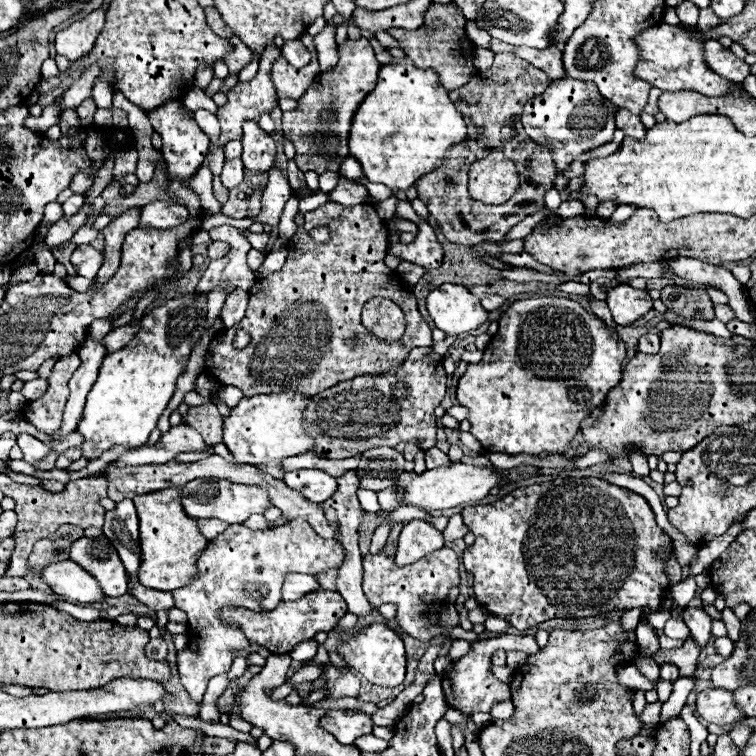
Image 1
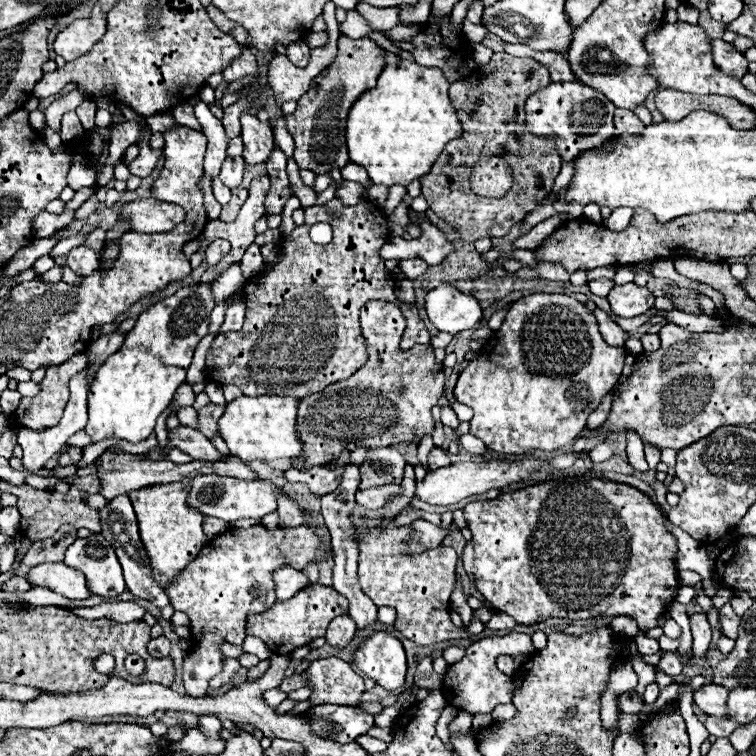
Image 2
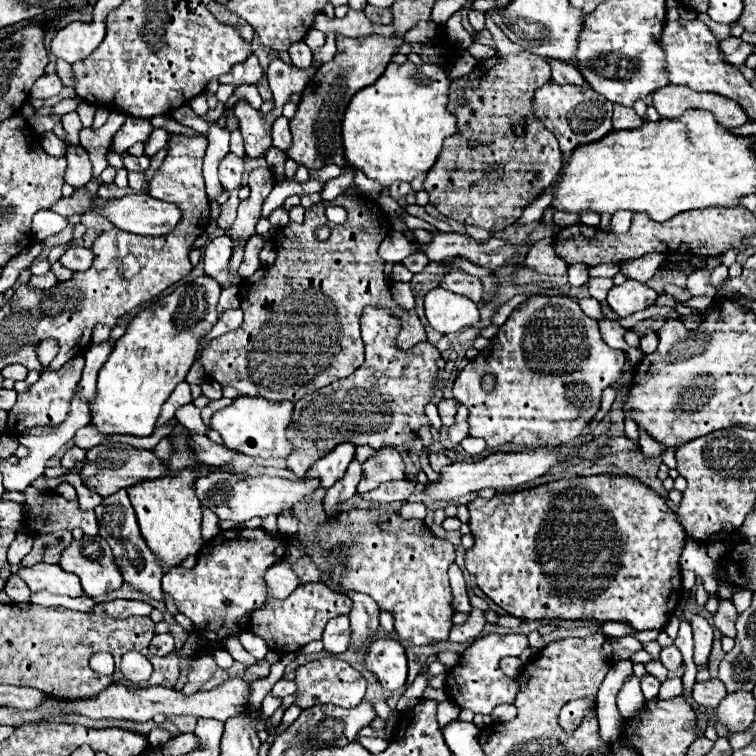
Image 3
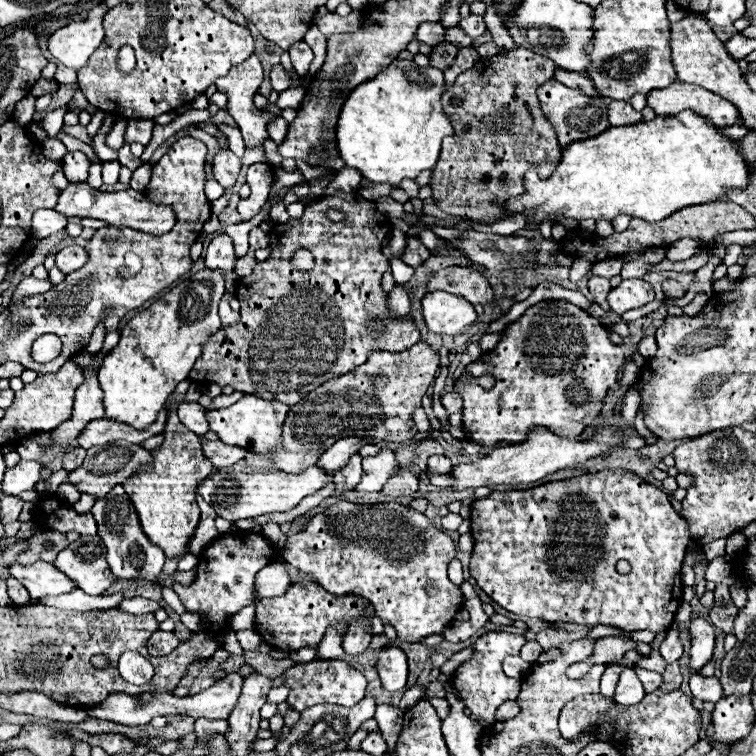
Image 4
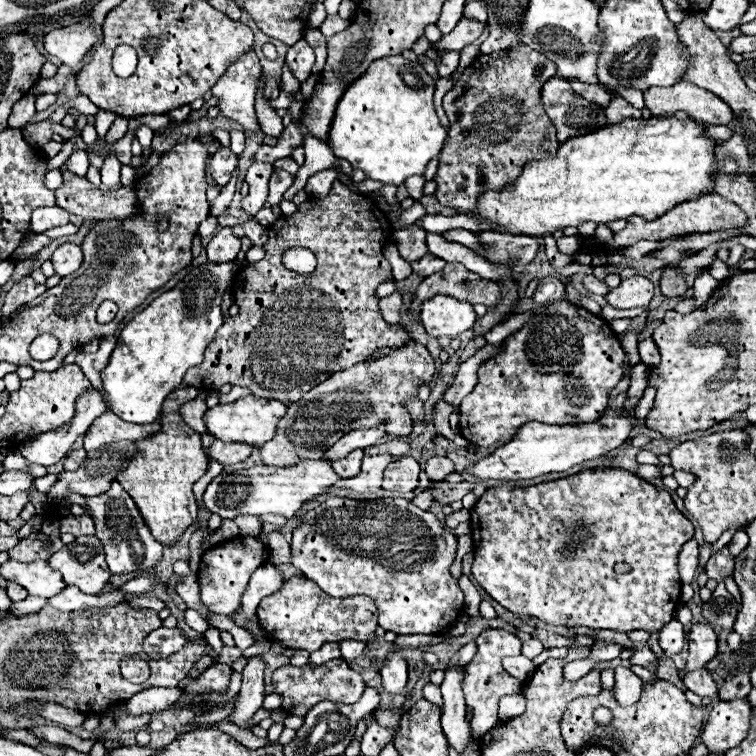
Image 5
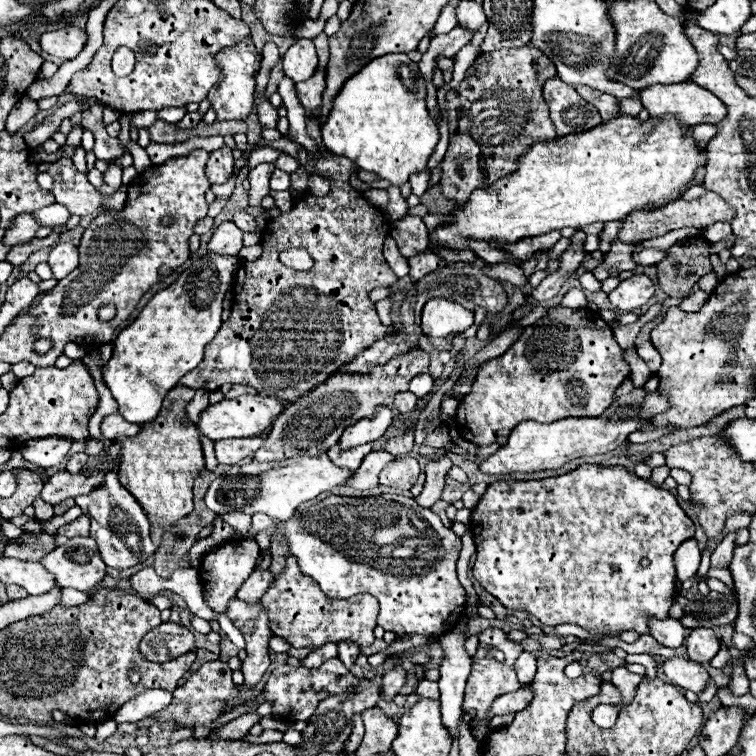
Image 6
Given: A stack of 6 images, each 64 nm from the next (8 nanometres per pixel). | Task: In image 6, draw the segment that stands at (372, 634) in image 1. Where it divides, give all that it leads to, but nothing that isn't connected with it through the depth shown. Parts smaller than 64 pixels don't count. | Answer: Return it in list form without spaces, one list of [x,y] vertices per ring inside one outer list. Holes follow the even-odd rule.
[[[390,670],[382,676],[382,698],[392,702],[394,696],[400,692],[400,688],[404,686],[404,670]]]

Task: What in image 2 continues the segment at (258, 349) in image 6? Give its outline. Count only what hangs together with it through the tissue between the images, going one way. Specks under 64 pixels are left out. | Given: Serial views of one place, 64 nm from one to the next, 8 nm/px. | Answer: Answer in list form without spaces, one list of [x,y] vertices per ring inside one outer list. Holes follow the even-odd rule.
[[[340,200],[326,206],[306,208],[306,222],[296,226],[288,236],[280,238],[280,262],[264,272],[256,274],[244,286],[246,300],[246,320],[242,330],[232,334],[220,334],[214,338],[208,354],[206,354],[206,376],[218,384],[234,384],[242,390],[244,396],[292,396],[306,398],[308,394],[316,394],[324,390],[332,382],[340,382],[350,378],[360,366],[366,362],[366,342],[360,332],[358,314],[360,306],[370,300],[386,300],[396,304],[404,318],[406,330],[402,334],[402,350],[410,350],[416,344],[428,344],[430,336],[424,322],[418,316],[414,304],[404,304],[394,296],[394,278],[384,268],[384,260],[380,258],[380,246],[388,240],[388,218],[382,210],[364,200],[354,206],[342,206]],[[332,214],[340,214],[340,218],[332,218]],[[318,222],[328,222],[334,230],[334,238],[330,244],[320,246],[314,244],[308,236],[310,228]],[[296,302],[296,304],[294,304]]]

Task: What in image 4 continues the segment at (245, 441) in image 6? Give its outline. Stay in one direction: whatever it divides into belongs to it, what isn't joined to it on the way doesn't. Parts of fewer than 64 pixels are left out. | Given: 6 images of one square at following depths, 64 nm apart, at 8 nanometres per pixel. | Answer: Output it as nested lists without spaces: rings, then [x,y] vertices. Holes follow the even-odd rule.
[[[202,440],[202,450],[206,454],[206,458],[218,466],[218,468],[228,468],[228,466],[234,466],[236,462],[240,462],[242,458],[246,458],[248,450],[244,448],[238,448],[238,446],[228,446],[220,440],[216,442],[206,442]]]

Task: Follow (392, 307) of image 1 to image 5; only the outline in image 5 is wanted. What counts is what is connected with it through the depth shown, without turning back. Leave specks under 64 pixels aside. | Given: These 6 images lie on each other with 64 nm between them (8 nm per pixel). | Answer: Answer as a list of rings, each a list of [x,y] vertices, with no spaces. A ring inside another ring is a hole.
[[[411,341],[408,350],[394,350],[388,358],[380,358],[368,366],[356,364],[332,374],[328,380],[306,392],[296,404],[288,406],[276,426],[276,436],[260,448],[262,462],[268,466],[292,466],[304,458],[322,458],[348,430],[376,426],[384,420],[388,434],[408,436],[412,432],[412,418],[402,404],[408,396],[416,396],[416,388],[422,382],[432,382],[434,372],[434,360],[426,346]],[[322,432],[326,436],[320,436]]]

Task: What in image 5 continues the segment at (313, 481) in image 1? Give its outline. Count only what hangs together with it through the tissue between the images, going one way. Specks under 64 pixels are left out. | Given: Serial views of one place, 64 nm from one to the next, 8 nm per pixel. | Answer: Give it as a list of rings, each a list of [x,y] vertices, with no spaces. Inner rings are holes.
[[[384,422],[378,424],[376,428],[360,428],[360,430],[350,430],[348,434],[344,434],[332,448],[328,448],[328,452],[324,454],[324,458],[328,458],[330,462],[336,458],[344,458],[344,454],[356,450],[356,448],[368,448],[372,444],[376,444],[380,438],[386,436],[384,430]]]

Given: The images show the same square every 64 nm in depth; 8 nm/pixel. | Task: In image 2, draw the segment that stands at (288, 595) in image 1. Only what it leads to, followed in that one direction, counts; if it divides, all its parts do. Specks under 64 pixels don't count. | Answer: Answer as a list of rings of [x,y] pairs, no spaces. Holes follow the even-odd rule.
[[[282,566],[280,570],[274,570],[272,578],[276,582],[276,598],[278,600],[288,600],[296,592],[304,590],[304,586],[310,586],[306,576],[290,566]]]

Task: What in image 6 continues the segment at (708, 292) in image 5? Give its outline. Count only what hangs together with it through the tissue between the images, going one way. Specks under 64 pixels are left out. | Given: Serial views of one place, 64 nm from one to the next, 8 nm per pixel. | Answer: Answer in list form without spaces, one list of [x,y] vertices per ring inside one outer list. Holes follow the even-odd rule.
[[[714,271],[706,274],[698,281],[699,288],[705,292],[708,292],[709,294],[711,294],[715,290],[718,283],[719,280]]]

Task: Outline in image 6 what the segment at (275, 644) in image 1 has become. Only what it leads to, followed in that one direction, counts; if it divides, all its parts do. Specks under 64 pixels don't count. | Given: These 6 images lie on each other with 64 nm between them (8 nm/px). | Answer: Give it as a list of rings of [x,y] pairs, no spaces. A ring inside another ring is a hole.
[[[296,558],[286,560],[286,568],[274,578],[272,586],[262,596],[262,606],[270,614],[270,628],[274,636],[284,638],[294,648],[320,648],[328,642],[354,640],[360,646],[370,646],[374,642],[374,626],[378,616],[378,602],[370,594],[358,594],[346,602],[328,598],[320,586],[306,576]]]

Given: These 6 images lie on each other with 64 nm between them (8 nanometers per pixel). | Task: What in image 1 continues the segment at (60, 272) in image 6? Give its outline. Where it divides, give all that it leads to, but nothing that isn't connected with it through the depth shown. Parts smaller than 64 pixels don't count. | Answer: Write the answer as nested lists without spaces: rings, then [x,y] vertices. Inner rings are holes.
[[[78,246],[72,252],[70,262],[72,262],[72,266],[74,266],[78,276],[94,280],[98,270],[100,270],[100,266],[102,266],[102,252],[94,250],[92,246]]]

